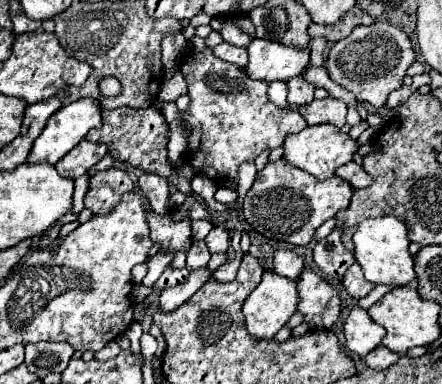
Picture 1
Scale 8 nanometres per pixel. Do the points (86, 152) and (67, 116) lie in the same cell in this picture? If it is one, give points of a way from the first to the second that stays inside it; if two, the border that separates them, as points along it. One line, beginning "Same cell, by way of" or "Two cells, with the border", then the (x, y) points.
Two cells, with the border (55, 166), (72, 147), (75, 147), (82, 139), (86, 138)

